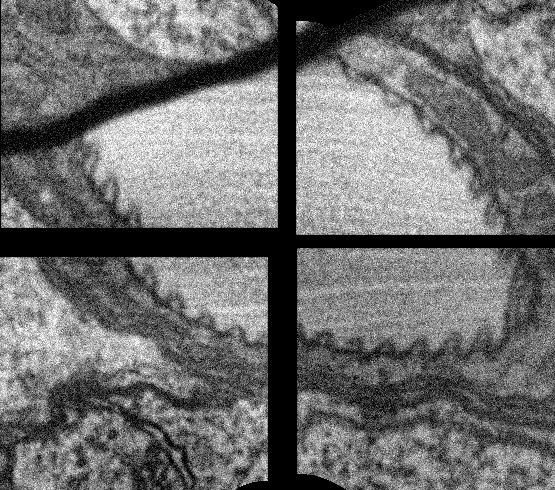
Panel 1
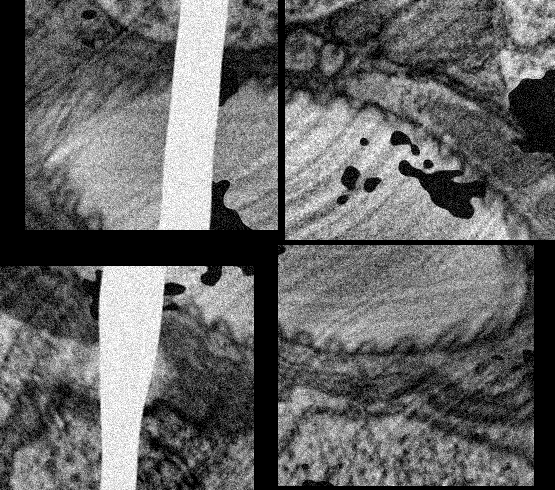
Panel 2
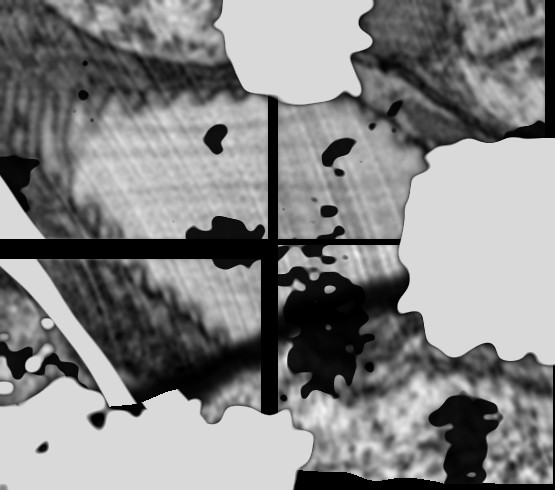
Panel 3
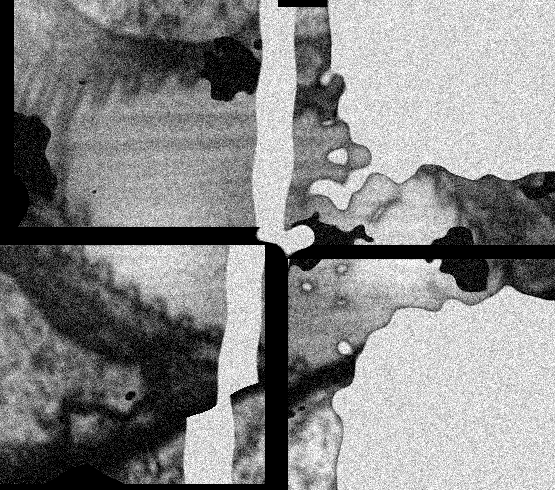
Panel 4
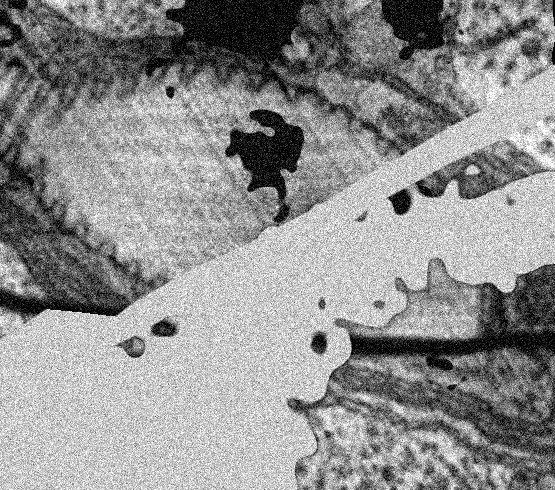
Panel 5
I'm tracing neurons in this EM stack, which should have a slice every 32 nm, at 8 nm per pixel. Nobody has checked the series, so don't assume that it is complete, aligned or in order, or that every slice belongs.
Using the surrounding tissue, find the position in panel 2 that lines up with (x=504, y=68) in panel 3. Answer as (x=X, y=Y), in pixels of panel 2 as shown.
(x=546, y=55)

